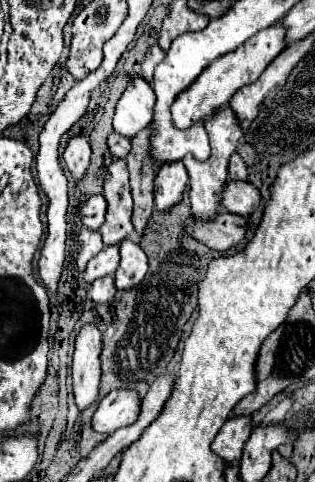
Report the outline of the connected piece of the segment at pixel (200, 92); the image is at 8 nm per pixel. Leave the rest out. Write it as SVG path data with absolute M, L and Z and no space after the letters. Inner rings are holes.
M271 25L269 29L257 33L257 37L251 37L251 41L245 41L245 45L241 45L241 49L235 49L233 53L227 53L225 57L219 57L217 61L213 61L197 77L197 81L193 81L193 85L189 85L189 89L179 93L177 101L173 101L173 105L171 105L173 125L177 125L177 129L187 129L189 125L193 125L197 121L205 121L207 115L211 115L217 109L221 109L223 105L227 105L229 99L241 87L257 81L257 77L265 71L265 67L283 49L285 49L285 27L283 25Z

